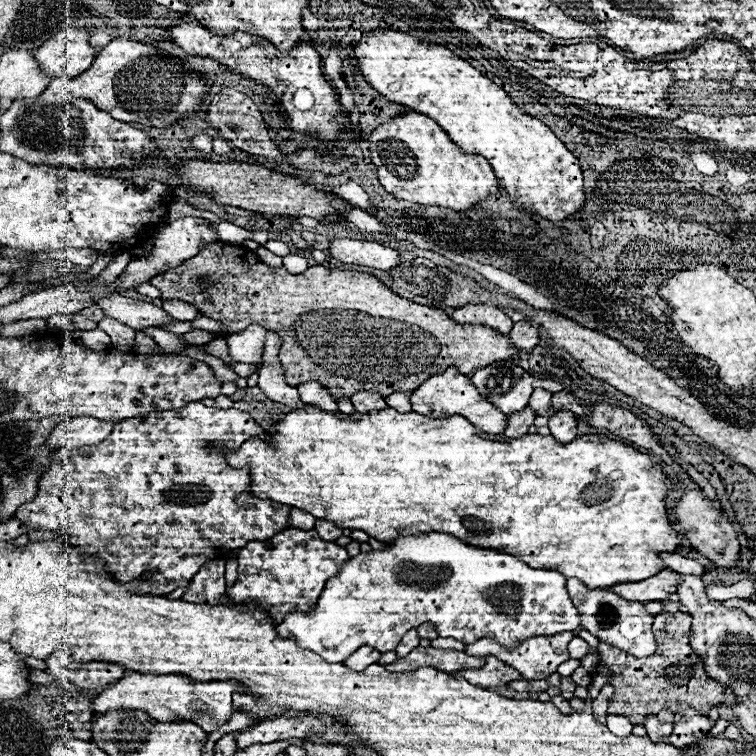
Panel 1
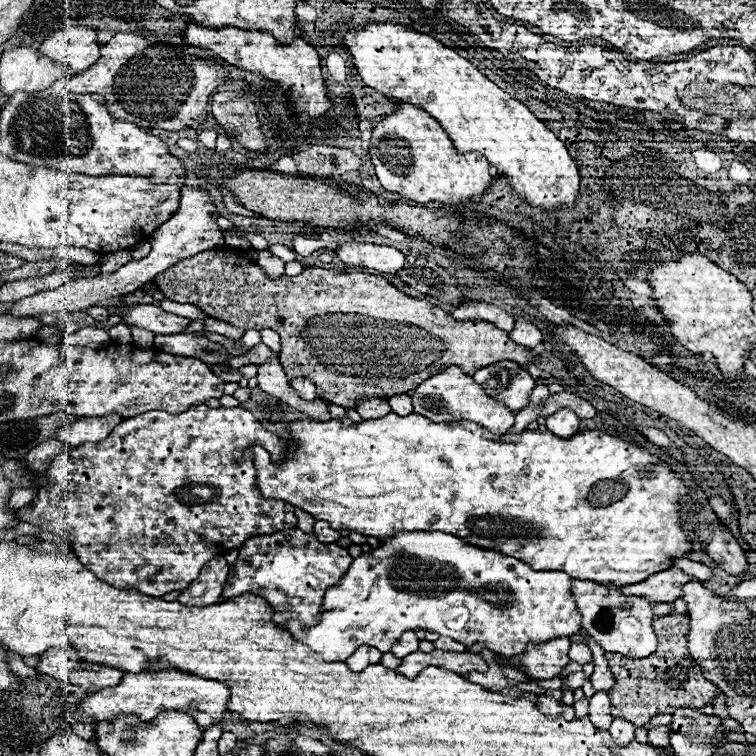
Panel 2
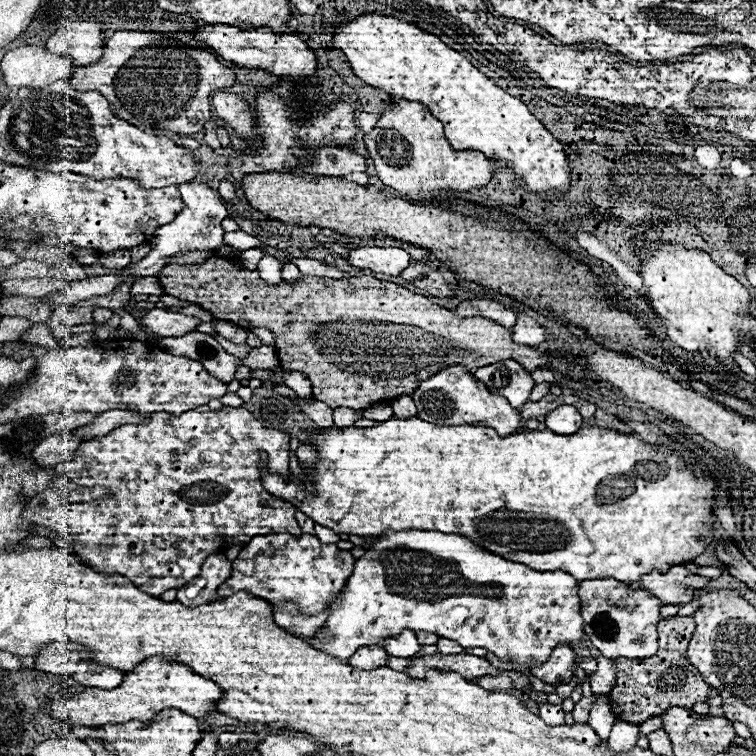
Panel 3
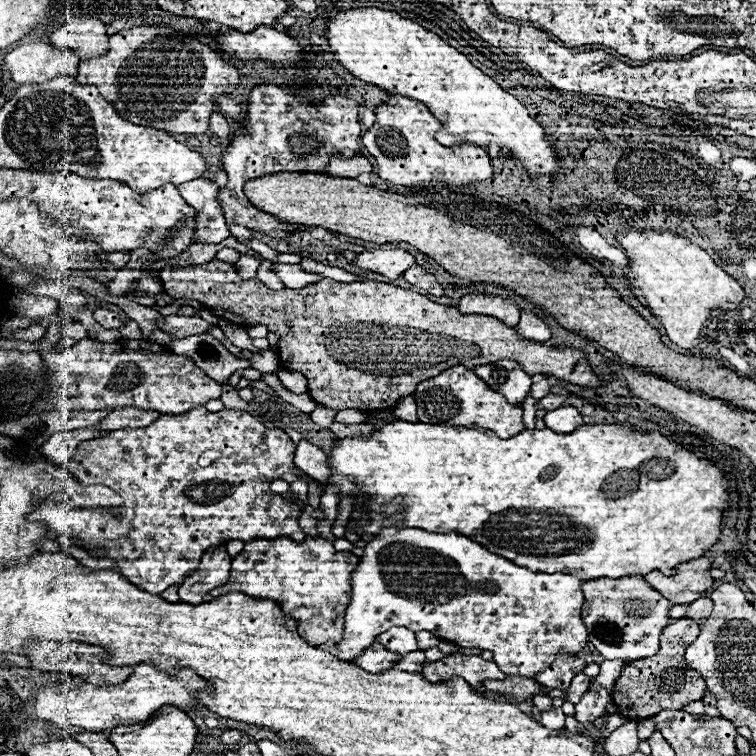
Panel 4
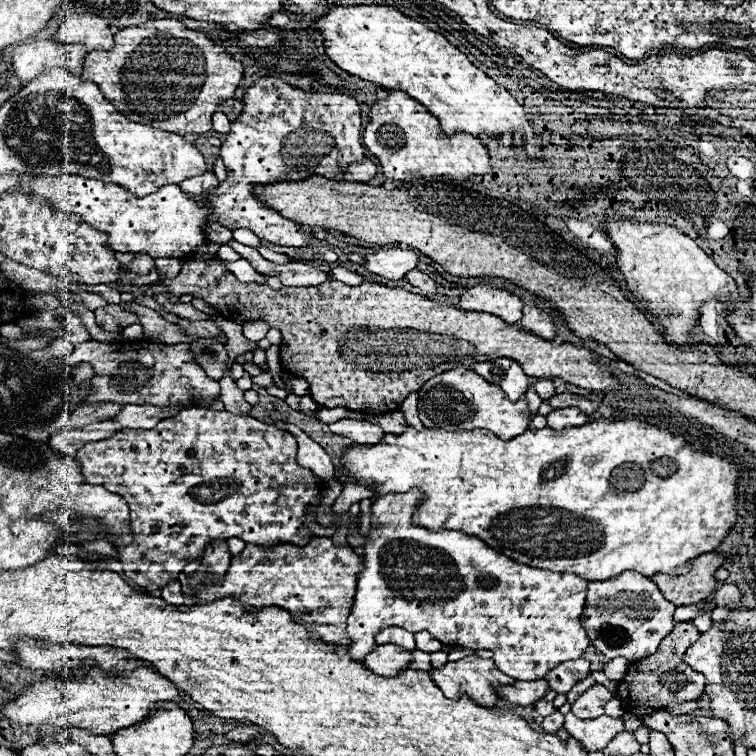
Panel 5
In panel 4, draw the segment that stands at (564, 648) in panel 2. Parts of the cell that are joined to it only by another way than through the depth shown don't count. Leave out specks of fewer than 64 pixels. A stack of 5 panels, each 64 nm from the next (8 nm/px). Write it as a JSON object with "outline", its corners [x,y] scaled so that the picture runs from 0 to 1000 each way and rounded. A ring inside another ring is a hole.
{"outline":[[[741,862],[735,868],[735,873],[717,889],[712,889],[706,894],[709,902],[725,907],[725,910],[741,910],[749,913],[757,902],[757,897],[762,892],[770,889],[770,884],[775,881],[775,873],[767,868],[749,868],[746,862]]]}

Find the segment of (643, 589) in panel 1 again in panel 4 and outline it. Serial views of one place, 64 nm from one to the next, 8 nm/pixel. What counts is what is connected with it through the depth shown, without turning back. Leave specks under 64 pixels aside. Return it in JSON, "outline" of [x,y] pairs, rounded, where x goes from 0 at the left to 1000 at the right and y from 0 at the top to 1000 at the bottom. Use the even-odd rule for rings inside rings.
{"outline":[[[921,738],[902,749],[892,751],[889,762],[878,762],[876,757],[857,757],[852,767],[876,786],[889,799],[913,799],[929,791],[944,772],[944,765],[937,759],[939,754],[937,738]]]}

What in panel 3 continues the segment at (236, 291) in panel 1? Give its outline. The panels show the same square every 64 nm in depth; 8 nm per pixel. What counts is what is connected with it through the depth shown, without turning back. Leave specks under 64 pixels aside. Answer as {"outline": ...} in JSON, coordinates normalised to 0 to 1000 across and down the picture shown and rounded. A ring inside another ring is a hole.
{"outline":[[[278,339],[272,341],[267,349],[222,349],[222,354],[217,360],[209,362],[209,370],[212,370],[212,378],[217,384],[217,389],[222,392],[230,392],[241,399],[254,399],[254,402],[262,402],[267,405],[272,413],[278,413],[286,423],[299,423],[299,426],[307,426],[312,431],[320,431],[325,437],[336,437],[336,434],[354,434],[365,442],[365,463],[369,474],[370,487],[376,492],[399,492],[405,495],[405,500],[413,505],[415,511],[415,526],[423,529],[423,532],[431,532],[437,540],[447,540],[447,537],[455,537],[455,540],[466,540],[466,542],[481,542],[497,532],[503,534],[513,534],[519,532],[521,526],[532,524],[532,521],[542,521],[548,519],[548,513],[556,511],[558,503],[579,495],[582,489],[587,487],[595,487],[595,484],[616,484],[619,492],[630,492],[630,487],[638,487],[643,481],[653,481],[653,479],[661,479],[661,476],[683,476],[688,479],[698,492],[704,492],[706,487],[735,487],[751,497],[757,497],[759,503],[767,503],[770,500],[770,487],[765,481],[757,479],[757,471],[754,471],[754,479],[751,474],[746,471],[743,476],[733,474],[733,471],[725,471],[722,466],[712,466],[709,460],[698,460],[698,458],[690,458],[690,455],[680,455],[677,452],[677,442],[675,437],[669,434],[661,434],[661,429],[656,429],[653,423],[640,423],[640,421],[630,421],[630,423],[608,423],[601,418],[598,410],[590,410],[579,402],[571,402],[563,392],[553,392],[553,389],[545,389],[542,384],[526,378],[526,376],[519,376],[519,373],[508,373],[508,370],[500,370],[500,368],[492,368],[492,365],[463,365],[463,368],[450,368],[450,370],[442,370],[442,368],[426,368],[426,365],[402,365],[392,373],[370,373],[365,378],[360,376],[352,376],[341,357],[325,357],[320,352],[320,344],[317,341],[291,341],[291,339]]]}

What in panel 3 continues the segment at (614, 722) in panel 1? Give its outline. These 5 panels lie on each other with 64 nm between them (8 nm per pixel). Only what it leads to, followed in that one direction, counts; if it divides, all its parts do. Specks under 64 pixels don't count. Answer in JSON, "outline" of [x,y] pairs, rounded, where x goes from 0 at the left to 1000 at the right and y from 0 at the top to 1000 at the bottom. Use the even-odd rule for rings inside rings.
{"outline":[[[817,952],[804,974],[804,987],[812,995],[828,995],[831,989],[836,989],[836,984],[841,984],[841,979],[844,979],[844,960]]]}

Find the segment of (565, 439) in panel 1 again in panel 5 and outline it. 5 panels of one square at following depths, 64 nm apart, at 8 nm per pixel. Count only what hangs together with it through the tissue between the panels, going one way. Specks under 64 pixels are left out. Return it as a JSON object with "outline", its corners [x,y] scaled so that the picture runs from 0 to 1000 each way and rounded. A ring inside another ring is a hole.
{"outline":[[[751,537],[751,540],[730,542],[722,550],[722,558],[725,558],[725,566],[730,566],[730,569],[749,569],[749,566],[757,566],[757,563],[775,561],[778,550],[772,545],[767,545],[762,537]]]}

